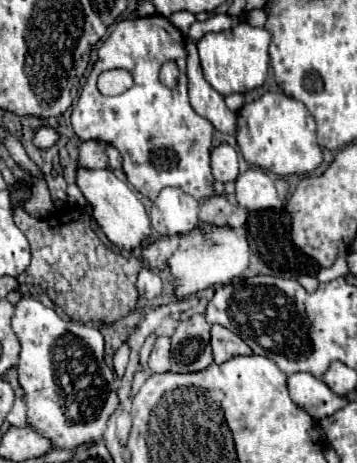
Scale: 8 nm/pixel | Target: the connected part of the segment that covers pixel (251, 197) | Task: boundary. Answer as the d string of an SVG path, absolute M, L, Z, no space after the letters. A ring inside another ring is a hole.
M249 169L237 177L237 201L249 211L279 209L283 203L277 197L275 181L263 169Z

